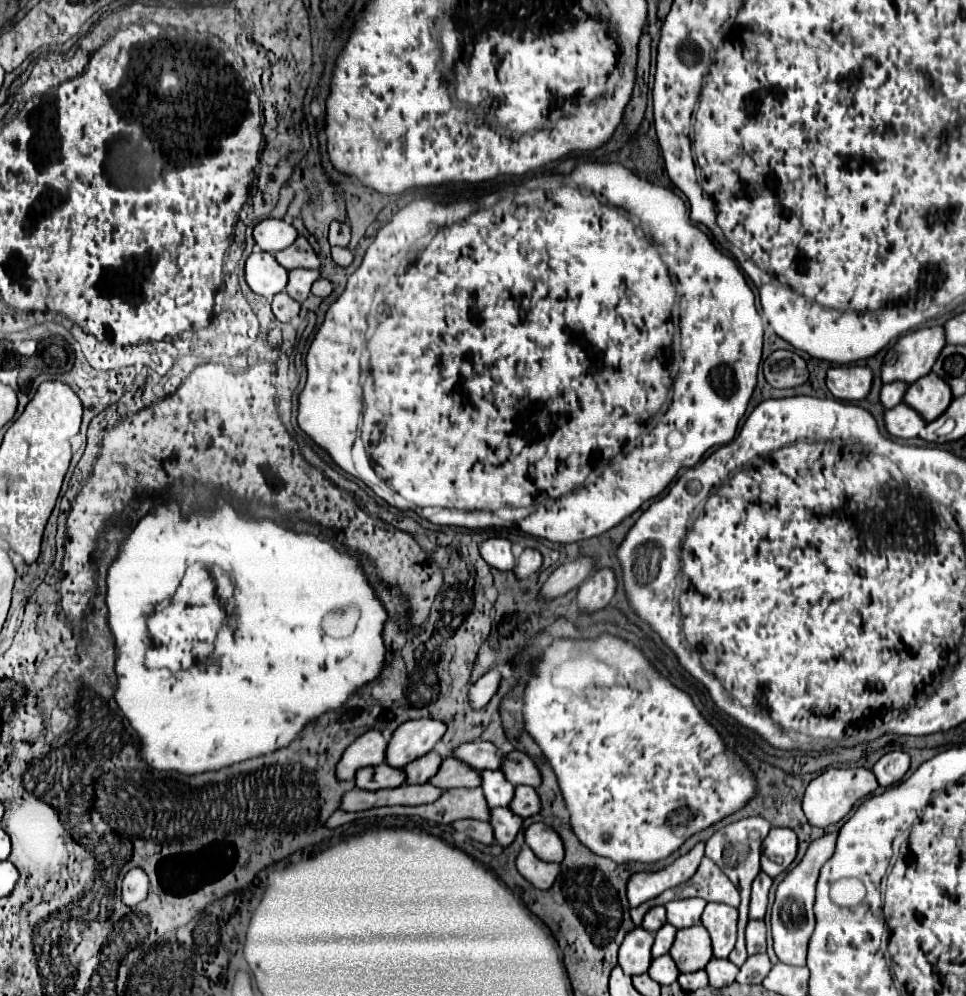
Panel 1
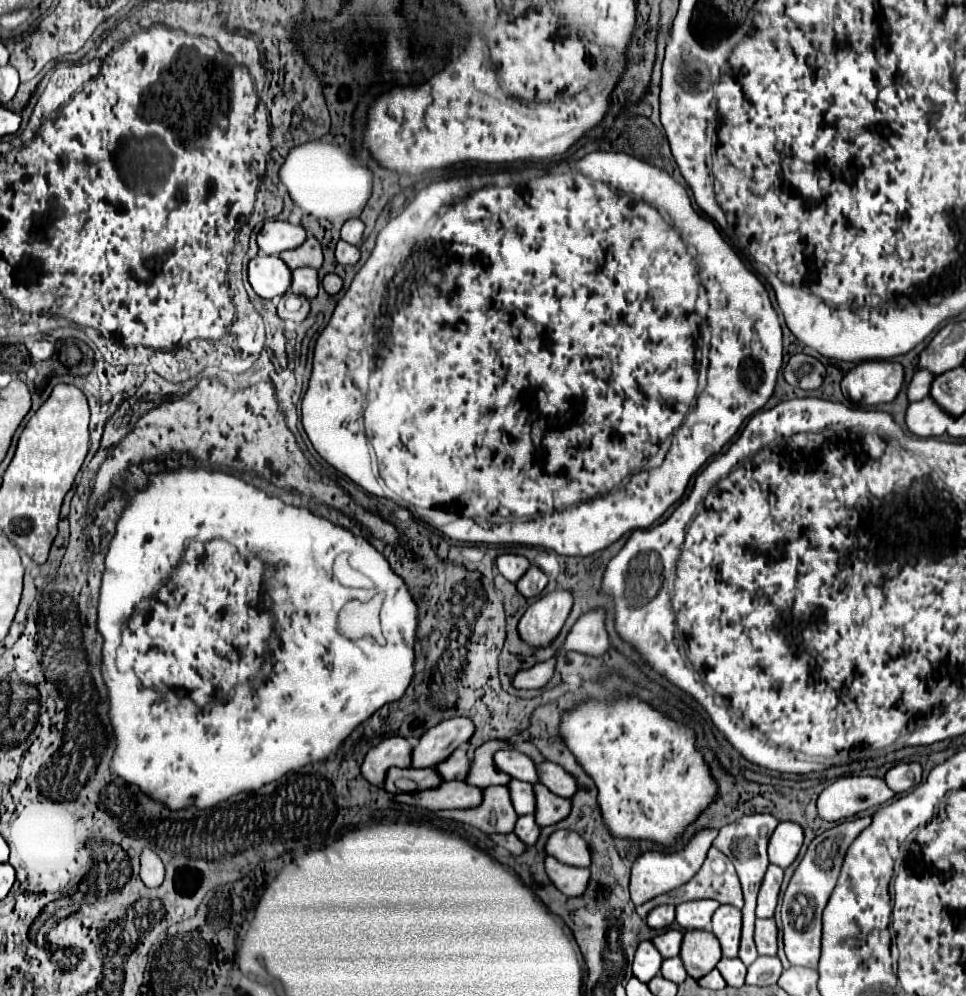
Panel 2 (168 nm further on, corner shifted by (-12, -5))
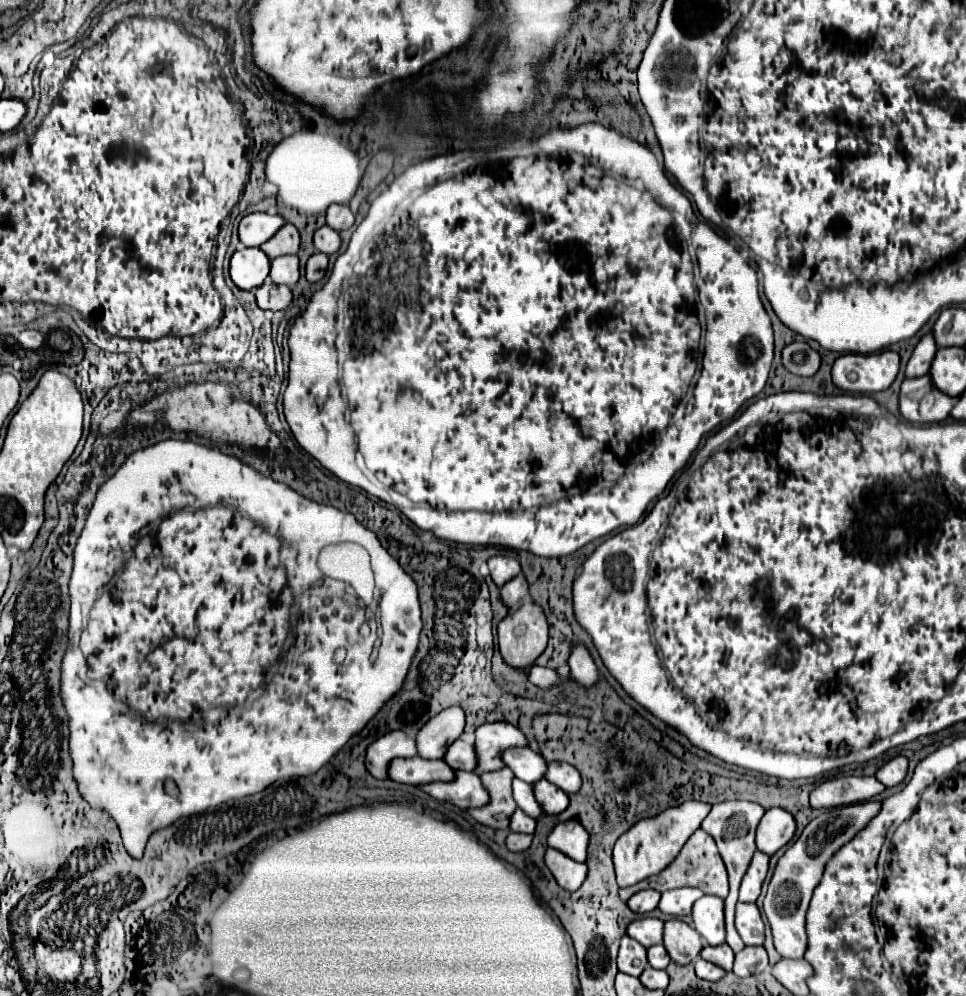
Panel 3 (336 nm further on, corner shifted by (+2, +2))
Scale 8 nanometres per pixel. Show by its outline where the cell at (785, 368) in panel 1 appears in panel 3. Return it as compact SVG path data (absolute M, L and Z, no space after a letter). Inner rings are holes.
M796 341L784 347L782 363L794 375L814 375L820 367L820 355L808 343Z

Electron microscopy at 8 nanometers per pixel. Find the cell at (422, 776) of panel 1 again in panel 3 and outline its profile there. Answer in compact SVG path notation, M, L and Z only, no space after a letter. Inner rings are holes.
M458 739L456 743L452 743L452 747L448 747L448 753L444 757L444 761L456 769L456 771L474 771L478 765L478 757L476 757L476 749L470 743L464 743L462 739Z

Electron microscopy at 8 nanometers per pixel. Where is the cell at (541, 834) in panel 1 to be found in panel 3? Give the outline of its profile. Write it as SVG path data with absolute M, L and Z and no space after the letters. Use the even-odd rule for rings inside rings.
M580 821L558 823L548 837L548 845L562 851L570 859L584 863L588 851L588 831Z

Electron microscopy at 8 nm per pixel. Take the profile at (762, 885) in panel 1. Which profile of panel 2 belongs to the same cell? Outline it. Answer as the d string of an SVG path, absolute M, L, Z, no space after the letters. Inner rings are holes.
M770 864L768 872L764 876L764 882L760 886L760 894L758 894L758 906L756 906L758 918L772 918L774 916L780 884L782 884L782 868Z

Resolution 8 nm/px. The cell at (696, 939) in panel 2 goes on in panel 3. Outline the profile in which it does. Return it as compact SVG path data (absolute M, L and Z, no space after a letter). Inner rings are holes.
M670 919L664 923L664 947L670 959L678 965L692 963L700 951L700 935L688 923L680 919Z

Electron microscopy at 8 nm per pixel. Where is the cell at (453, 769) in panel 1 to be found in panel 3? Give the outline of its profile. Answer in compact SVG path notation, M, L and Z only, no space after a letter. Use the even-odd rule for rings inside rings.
M506 721L480 725L476 729L476 751L480 755L480 767L476 767L476 773L498 771L500 767L504 767L502 761L504 749L526 745L528 745L526 735Z

